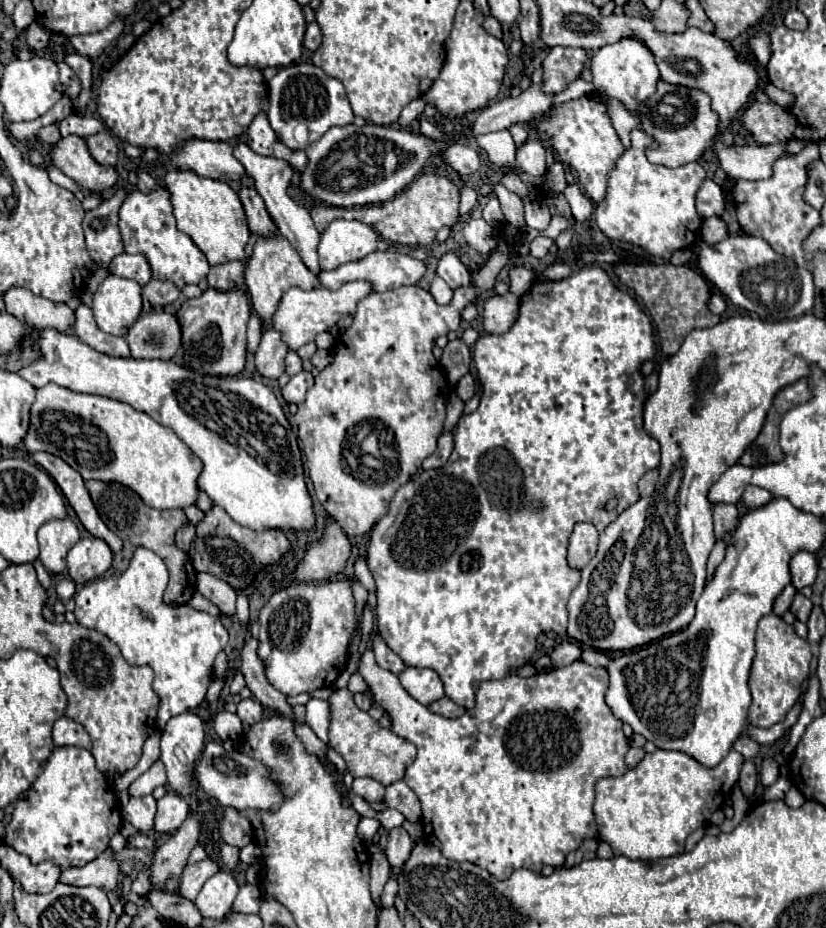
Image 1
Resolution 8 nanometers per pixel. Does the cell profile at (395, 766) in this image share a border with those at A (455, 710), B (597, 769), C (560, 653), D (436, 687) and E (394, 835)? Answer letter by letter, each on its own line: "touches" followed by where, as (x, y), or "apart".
A: apart
B: touches (410, 742)
C: apart
D: apart
E: apart

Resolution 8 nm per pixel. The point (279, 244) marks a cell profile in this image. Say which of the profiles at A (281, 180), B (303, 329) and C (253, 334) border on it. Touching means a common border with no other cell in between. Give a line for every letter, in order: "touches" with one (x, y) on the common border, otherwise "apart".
A: touches (298, 254)
B: touches (285, 292)
C: touches (259, 317)

